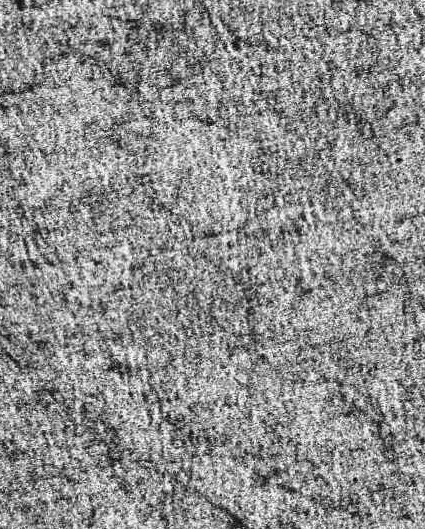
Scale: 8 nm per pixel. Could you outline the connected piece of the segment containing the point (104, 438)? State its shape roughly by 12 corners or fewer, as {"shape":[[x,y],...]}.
{"shape":[[98,420],[96,442],[110,444],[114,440],[114,430]]}

